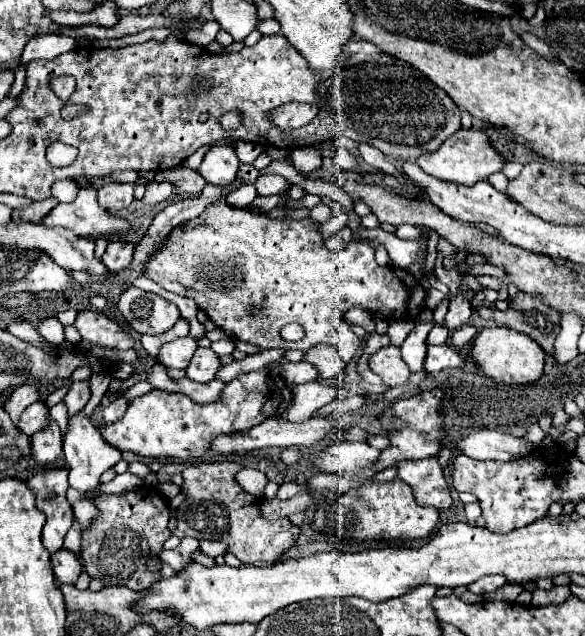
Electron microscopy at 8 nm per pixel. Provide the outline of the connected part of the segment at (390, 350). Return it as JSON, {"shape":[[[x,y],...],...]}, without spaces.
{"shape":[[[386,346],[386,348],[380,348],[376,354],[372,354],[370,368],[390,388],[398,384],[406,384],[410,378],[410,370],[406,368],[400,356],[400,348],[396,346]]]}

